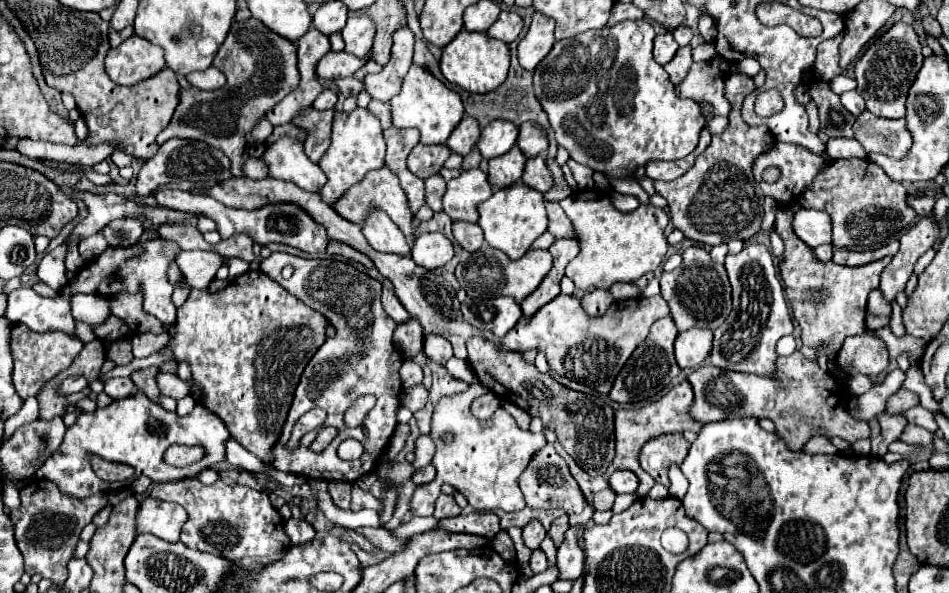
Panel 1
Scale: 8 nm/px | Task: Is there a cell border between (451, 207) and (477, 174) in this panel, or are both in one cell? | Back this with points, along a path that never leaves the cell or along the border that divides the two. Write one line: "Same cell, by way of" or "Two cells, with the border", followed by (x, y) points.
Same cell, by way of (467, 192)

